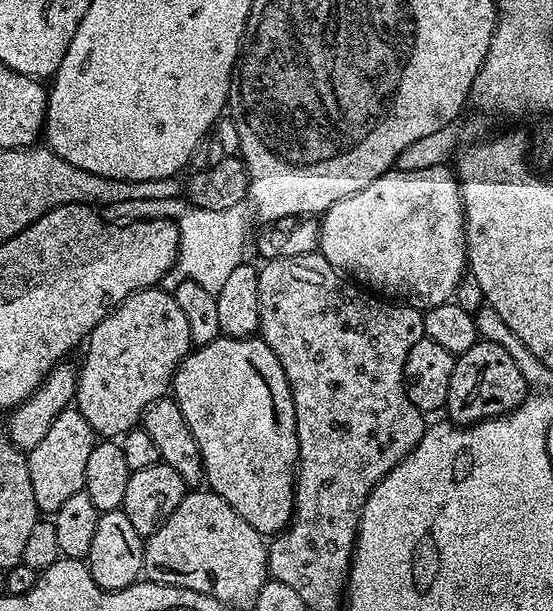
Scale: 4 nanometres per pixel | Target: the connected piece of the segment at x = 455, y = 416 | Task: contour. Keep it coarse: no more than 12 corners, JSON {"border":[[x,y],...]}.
{"border":[[477,339],[455,357],[446,413],[471,426],[519,408],[514,358]]}

